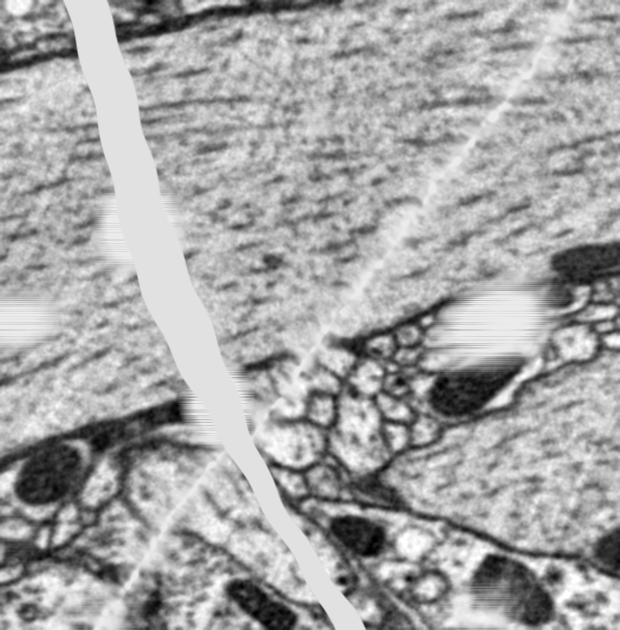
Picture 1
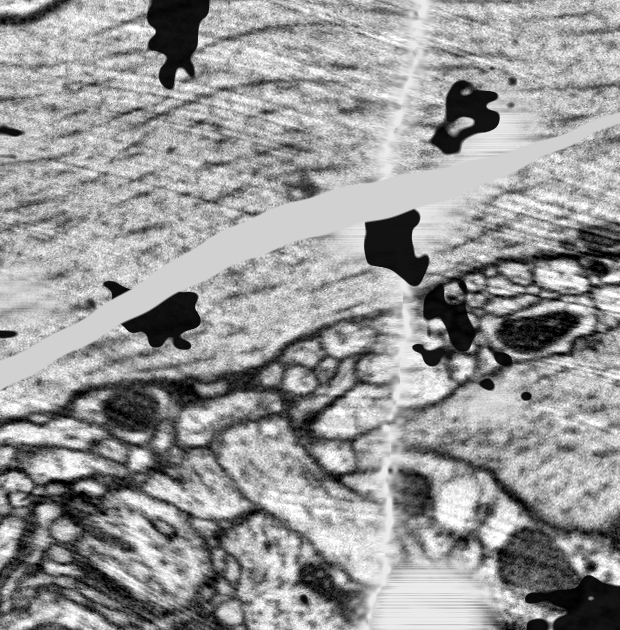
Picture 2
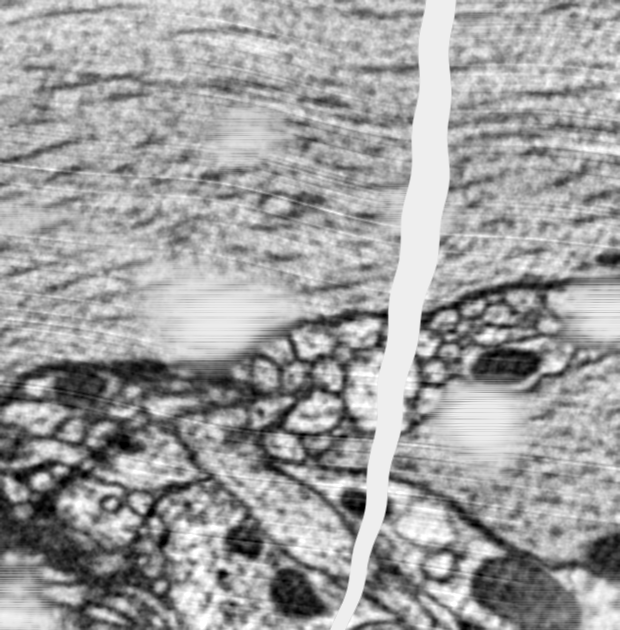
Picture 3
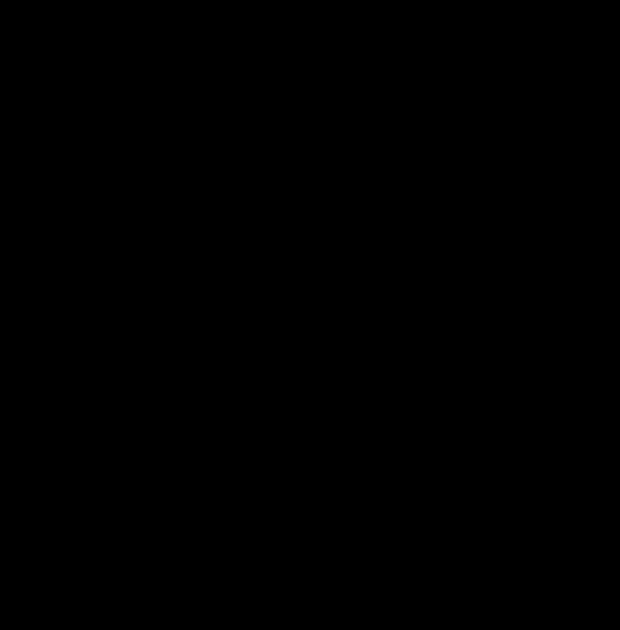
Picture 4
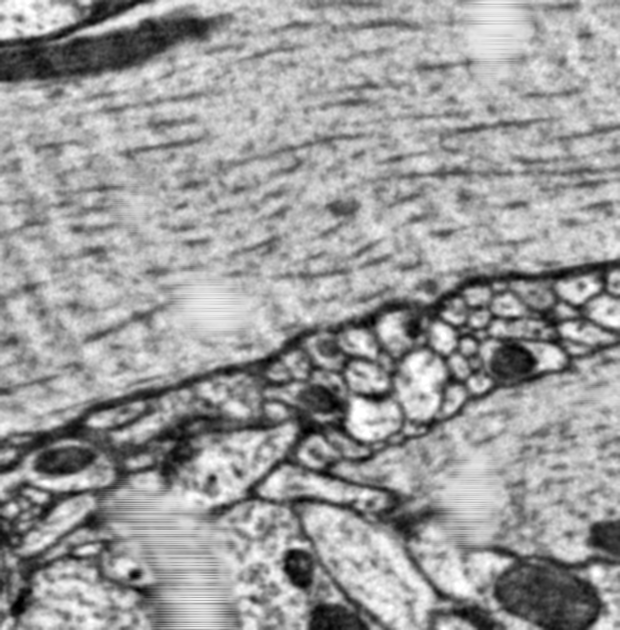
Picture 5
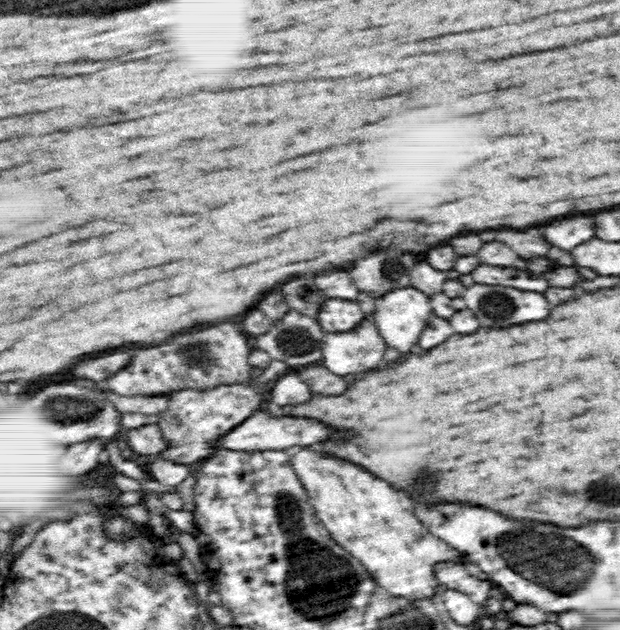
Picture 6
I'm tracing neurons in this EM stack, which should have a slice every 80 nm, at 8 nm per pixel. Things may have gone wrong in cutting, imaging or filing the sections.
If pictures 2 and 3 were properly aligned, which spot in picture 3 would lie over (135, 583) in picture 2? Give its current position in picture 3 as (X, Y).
(81, 569)

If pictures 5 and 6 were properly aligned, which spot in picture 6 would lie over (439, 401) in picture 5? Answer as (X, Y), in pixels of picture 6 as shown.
(418, 338)

